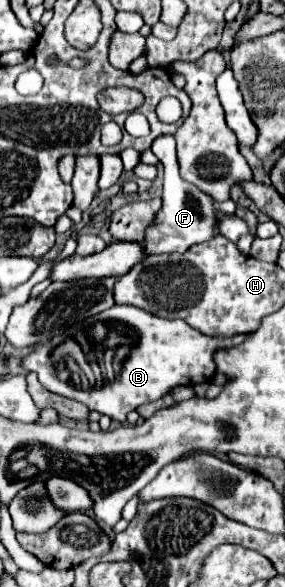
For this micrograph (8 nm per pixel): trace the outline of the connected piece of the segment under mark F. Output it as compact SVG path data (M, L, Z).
M162 134L154 140L152 152L160 158L164 164L164 204L160 212L156 214L156 220L146 228L146 238L144 248L148 248L148 254L170 254L170 252L186 252L192 244L204 242L214 238L218 232L214 230L214 212L216 208L226 214L234 214L236 211L236 202L214 202L208 194L198 190L194 184L188 184L180 178L179 163L176 160L176 142L172 134Z

